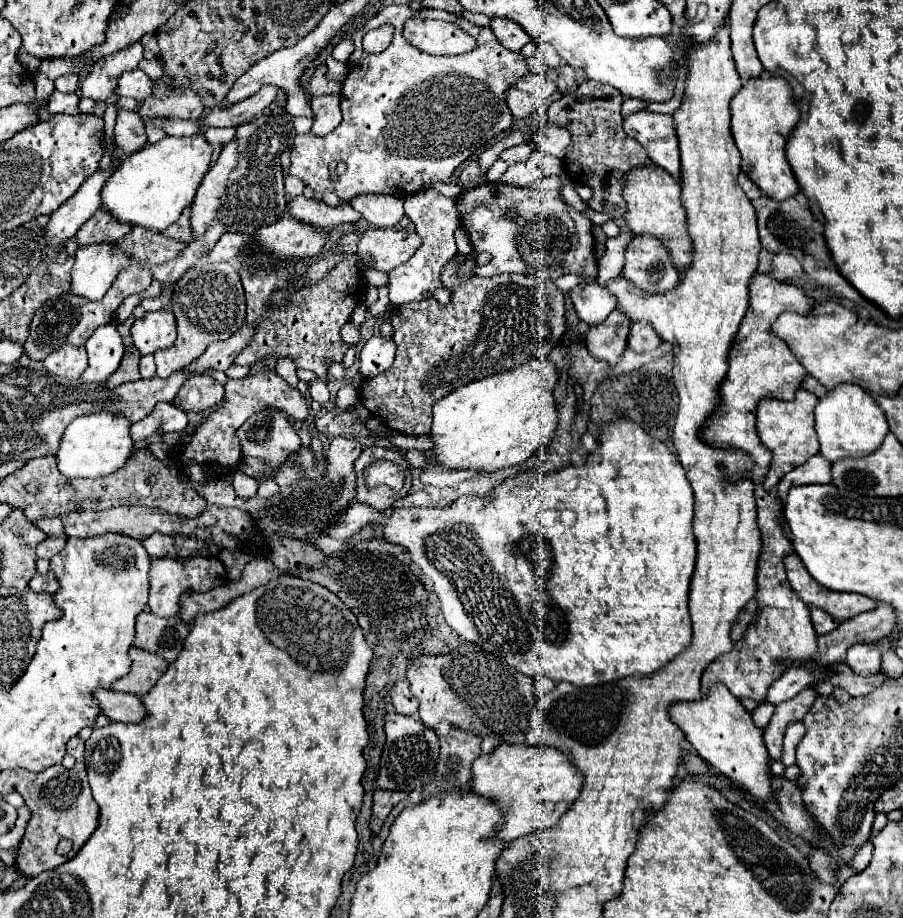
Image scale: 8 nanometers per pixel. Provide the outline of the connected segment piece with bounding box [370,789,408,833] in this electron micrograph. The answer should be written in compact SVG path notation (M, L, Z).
M376 789L374 791L374 805L372 805L370 829L374 833L378 833L382 829L382 825L384 825L384 819L392 811L392 807L396 807L406 797L408 797L408 793L404 793L404 791L382 791L382 789Z

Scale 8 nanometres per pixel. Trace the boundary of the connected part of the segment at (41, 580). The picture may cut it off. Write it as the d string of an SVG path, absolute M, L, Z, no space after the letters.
M48 571L46 575L34 575L32 577L32 581L30 581L30 585L28 585L32 591L36 591L36 593L40 593L40 591L44 591L44 593L48 593L48 595L54 595L56 591L58 591L58 581L56 581L56 577Z

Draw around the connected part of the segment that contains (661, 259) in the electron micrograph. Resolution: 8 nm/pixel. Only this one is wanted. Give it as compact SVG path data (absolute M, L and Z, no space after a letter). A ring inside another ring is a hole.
M636 235L630 241L622 275L646 293L666 293L680 283L680 275L670 263L664 245L652 235Z

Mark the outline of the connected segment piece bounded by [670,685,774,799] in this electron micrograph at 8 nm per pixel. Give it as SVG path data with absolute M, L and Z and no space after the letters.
M712 685L708 697L702 697L694 703L678 703L670 707L670 717L680 725L686 735L686 741L696 749L696 753L716 771L722 773L730 783L734 783L742 793L754 799L772 797L772 759L764 749L762 729L754 725L752 715L744 705L732 697L724 685Z

